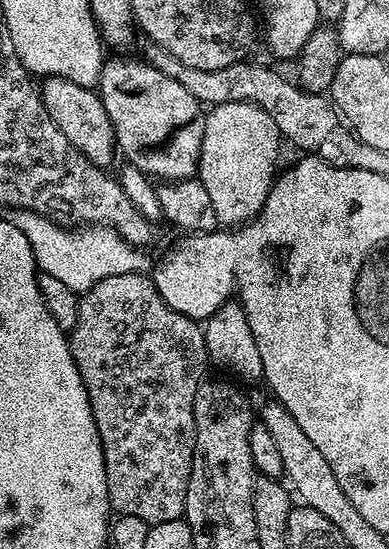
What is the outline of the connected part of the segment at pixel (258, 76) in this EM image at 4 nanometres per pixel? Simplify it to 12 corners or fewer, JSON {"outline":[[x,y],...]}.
{"outline":[[160,46],[145,62],[199,103],[254,103],[289,142],[351,166],[351,132],[325,94],[243,61],[192,69]]}

